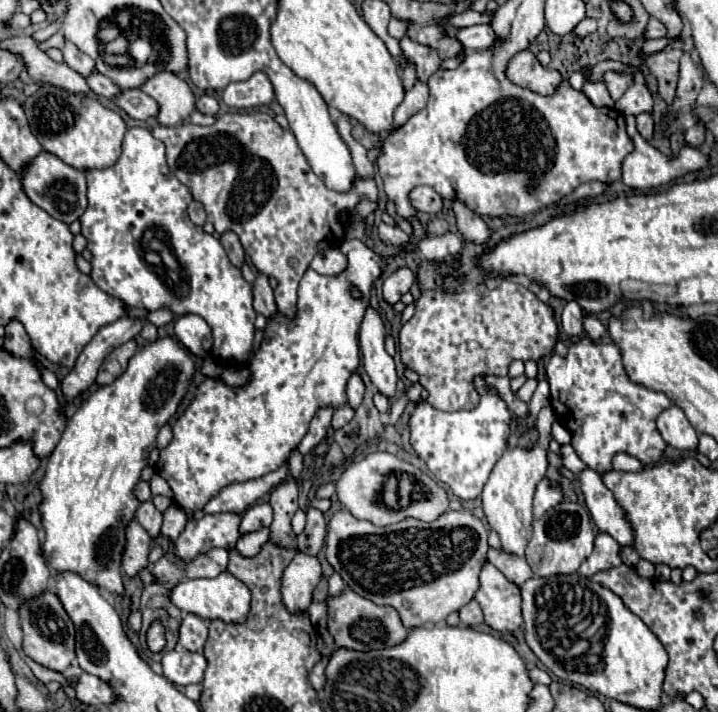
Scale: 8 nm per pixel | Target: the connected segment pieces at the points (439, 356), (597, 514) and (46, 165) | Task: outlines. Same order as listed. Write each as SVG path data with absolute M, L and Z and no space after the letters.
M503 279L499 287L489 289L479 283L473 289L461 293L445 293L439 289L423 291L415 315L403 323L399 331L399 353L401 361L407 369L419 375L419 383L429 391L427 401L439 411L461 411L475 409L479 403L477 389L473 387L473 379L477 375L499 375L505 377L511 361L539 361L547 353L553 353L557 341L557 321L553 307L549 303L539 301L527 287L517 285L509 279Z
M583 469L577 473L577 481L581 483L587 509L597 529L609 533L621 547L631 545L633 529L625 521L625 511L619 507L613 493L603 485L601 475L593 469Z
M41 151L25 169L21 185L27 193L27 197L39 205L43 211L47 211L51 217L63 221L63 223L73 223L77 221L85 207L87 207L87 181L85 181L85 173L79 169L69 167L67 163L63 163L59 157Z

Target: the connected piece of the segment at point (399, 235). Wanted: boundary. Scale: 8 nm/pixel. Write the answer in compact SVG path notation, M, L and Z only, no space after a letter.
M384 222L380 224L379 228L380 239L386 244L393 247L399 247L399 245L405 245L409 243L409 235L405 235L403 231L397 226L391 226Z

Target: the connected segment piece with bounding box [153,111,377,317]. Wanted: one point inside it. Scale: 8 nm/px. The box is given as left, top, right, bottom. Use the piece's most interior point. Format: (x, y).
(282, 221)

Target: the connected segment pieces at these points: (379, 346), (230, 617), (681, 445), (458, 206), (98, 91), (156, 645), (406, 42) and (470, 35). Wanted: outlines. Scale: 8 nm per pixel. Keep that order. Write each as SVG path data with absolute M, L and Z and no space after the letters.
M369 305L365 309L361 327L359 327L359 345L363 355L363 367L371 381L385 397L395 395L397 387L397 373L393 357L385 351L385 323L379 311Z
M221 573L215 579L189 579L189 581L181 581L177 583L171 593L169 599L175 607L179 607L181 611L193 613L197 617L201 617L203 621L215 621L221 619L225 623L243 623L249 615L249 603L251 603L251 593L245 587L243 581L239 581L237 577L233 577L231 573Z
M677 405L665 409L657 417L657 429L659 429L661 437L669 445L673 445L677 449L687 449L687 451L695 451L697 449L699 435L693 429L693 425L687 421L685 413Z
M453 201L453 211L457 217L457 231L461 233L463 241L471 241L471 243L485 243L491 237L491 229L489 225L471 209L467 209L463 203Z
M93 73L91 77L87 77L87 83L95 91L95 95L101 95L101 97L107 97L107 99L115 99L117 95L123 93L121 87L117 87L109 77L105 77L101 73Z
M159 621L149 627L147 643L149 643L151 651L161 651L165 647L165 629L163 629L163 625Z
M403 37L403 39L399 41L399 47L401 47L401 55L403 55L409 63L415 65L415 69L417 69L417 79L419 79L419 81L425 83L425 81L439 69L441 59L439 59L439 55L437 55L435 49L425 47L425 45L419 45L419 43L411 41L409 37Z
M473 25L457 31L457 39L467 51L485 51L497 43L497 35L491 25Z

